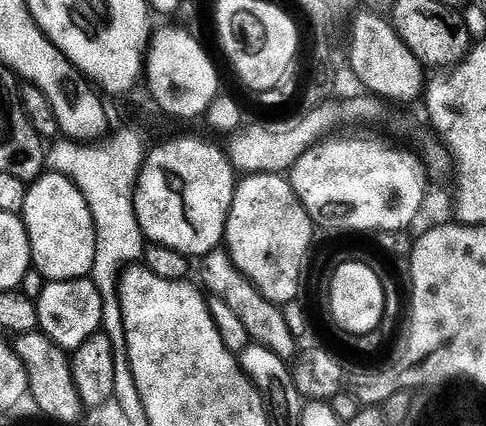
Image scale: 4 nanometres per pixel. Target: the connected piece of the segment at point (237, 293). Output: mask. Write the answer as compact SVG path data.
M221 247L208 254L203 258L202 265L204 265L204 281L209 289L207 292L222 299L226 307L230 307L234 315L238 315L238 320L242 322L242 327L246 327L249 338L255 344L264 345L270 351L274 351L274 355L278 355L283 361L291 362L292 356L296 353L298 338L292 335L286 327L286 319L283 318L281 306L269 303L259 293L247 275L236 266L227 248Z

